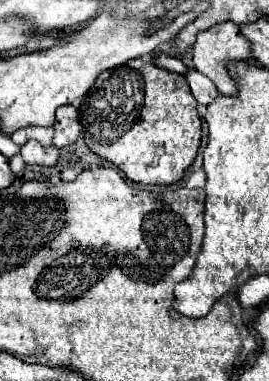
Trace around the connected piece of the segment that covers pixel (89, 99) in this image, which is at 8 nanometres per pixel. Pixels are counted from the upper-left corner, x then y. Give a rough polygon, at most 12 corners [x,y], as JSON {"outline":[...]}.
{"outline":[[148,59],[82,97],[84,141],[134,183],[172,185],[200,147],[184,75]]}

